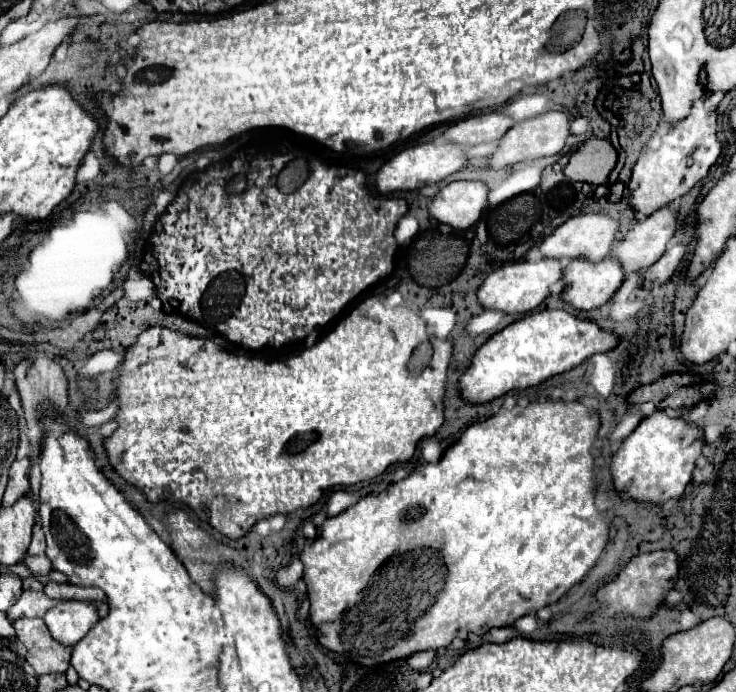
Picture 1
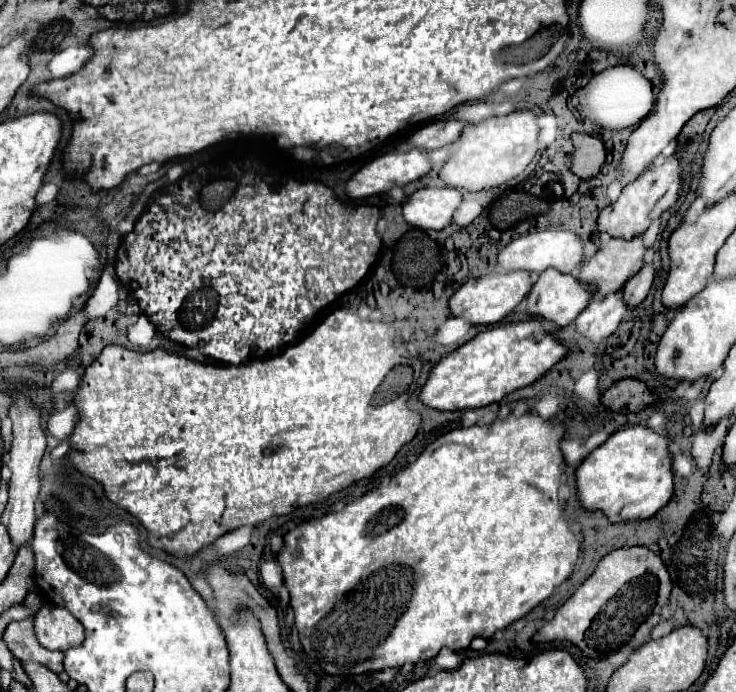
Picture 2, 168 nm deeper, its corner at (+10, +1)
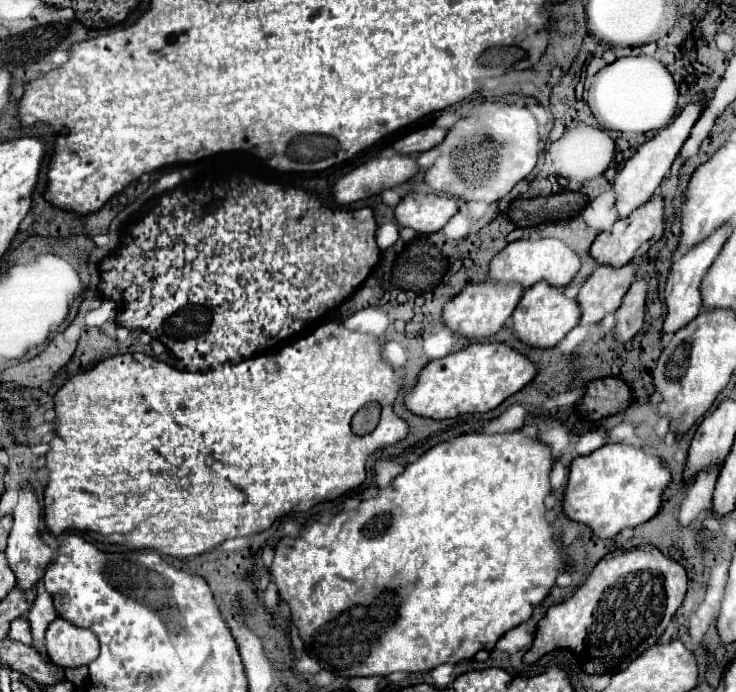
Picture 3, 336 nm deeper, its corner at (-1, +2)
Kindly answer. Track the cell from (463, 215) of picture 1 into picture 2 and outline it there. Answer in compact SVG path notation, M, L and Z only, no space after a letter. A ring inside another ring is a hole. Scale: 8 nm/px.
M452 187L418 189L402 205L404 221L418 229L442 229L450 225L454 211L462 201L462 193Z

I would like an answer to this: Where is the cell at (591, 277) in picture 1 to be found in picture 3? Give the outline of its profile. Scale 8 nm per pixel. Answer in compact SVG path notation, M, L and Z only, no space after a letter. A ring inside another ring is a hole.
M537 282L531 288L527 288L521 302L519 302L519 306L513 312L513 332L521 340L525 340L533 346L539 346L539 348L555 346L579 322L581 322L579 302L575 298L567 298L565 288L553 286L549 282Z

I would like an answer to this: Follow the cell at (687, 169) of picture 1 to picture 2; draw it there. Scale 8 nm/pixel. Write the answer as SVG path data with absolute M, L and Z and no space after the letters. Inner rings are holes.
M676 151L670 155L662 167L652 165L642 177L638 177L634 183L622 189L618 201L610 207L606 207L598 217L598 231L608 233L610 237L630 241L632 237L642 235L654 219L658 219L666 209L670 209L678 199L680 189L680 155L682 151Z

